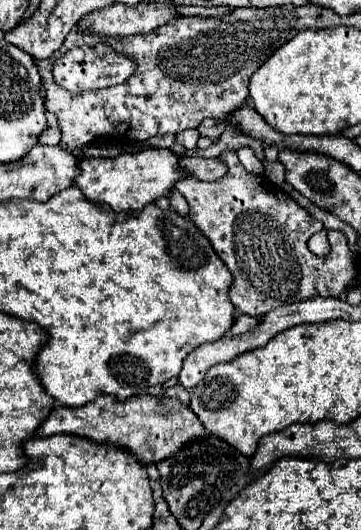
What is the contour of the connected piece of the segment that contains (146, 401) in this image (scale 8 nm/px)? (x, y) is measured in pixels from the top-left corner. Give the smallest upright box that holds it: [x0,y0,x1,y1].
[36,395,208,465]

